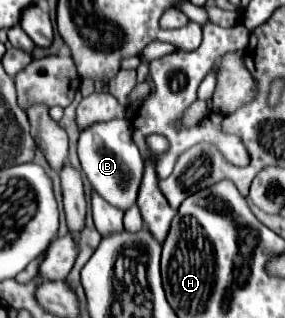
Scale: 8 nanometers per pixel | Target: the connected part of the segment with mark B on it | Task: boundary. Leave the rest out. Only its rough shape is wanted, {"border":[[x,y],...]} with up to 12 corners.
{"border":[[123,118],[79,136],[83,172],[121,210],[137,200],[143,158]]}

